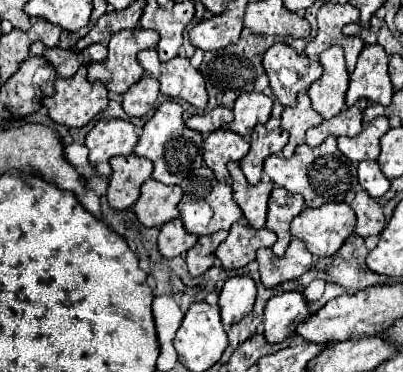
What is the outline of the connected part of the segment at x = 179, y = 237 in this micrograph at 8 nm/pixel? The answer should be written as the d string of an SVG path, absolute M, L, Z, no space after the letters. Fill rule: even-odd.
M173 219L161 227L159 245L161 245L161 255L167 259L185 255L195 243L197 243L197 237L185 231L181 219Z

